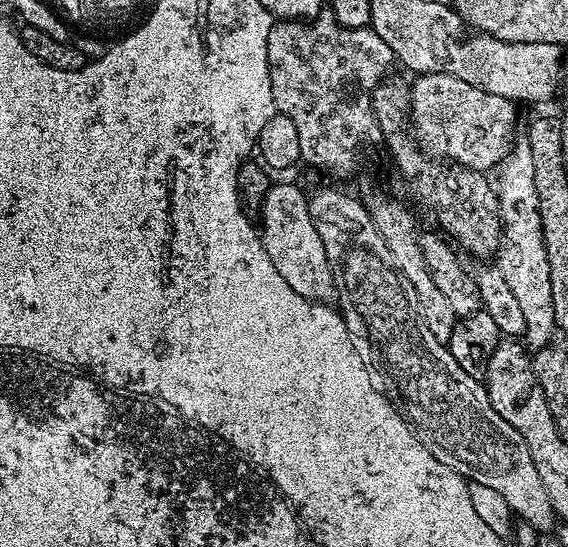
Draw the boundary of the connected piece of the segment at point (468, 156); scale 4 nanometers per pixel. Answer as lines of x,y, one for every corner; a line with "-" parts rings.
425,72
416,75
414,80
415,85
412,83
409,88
409,124
415,139
419,142
419,147
436,158
463,164
478,172
486,173
487,168
494,169
507,155
516,135
514,134
516,105
497,94
489,94
477,86
469,86
469,82
453,78
453,74

